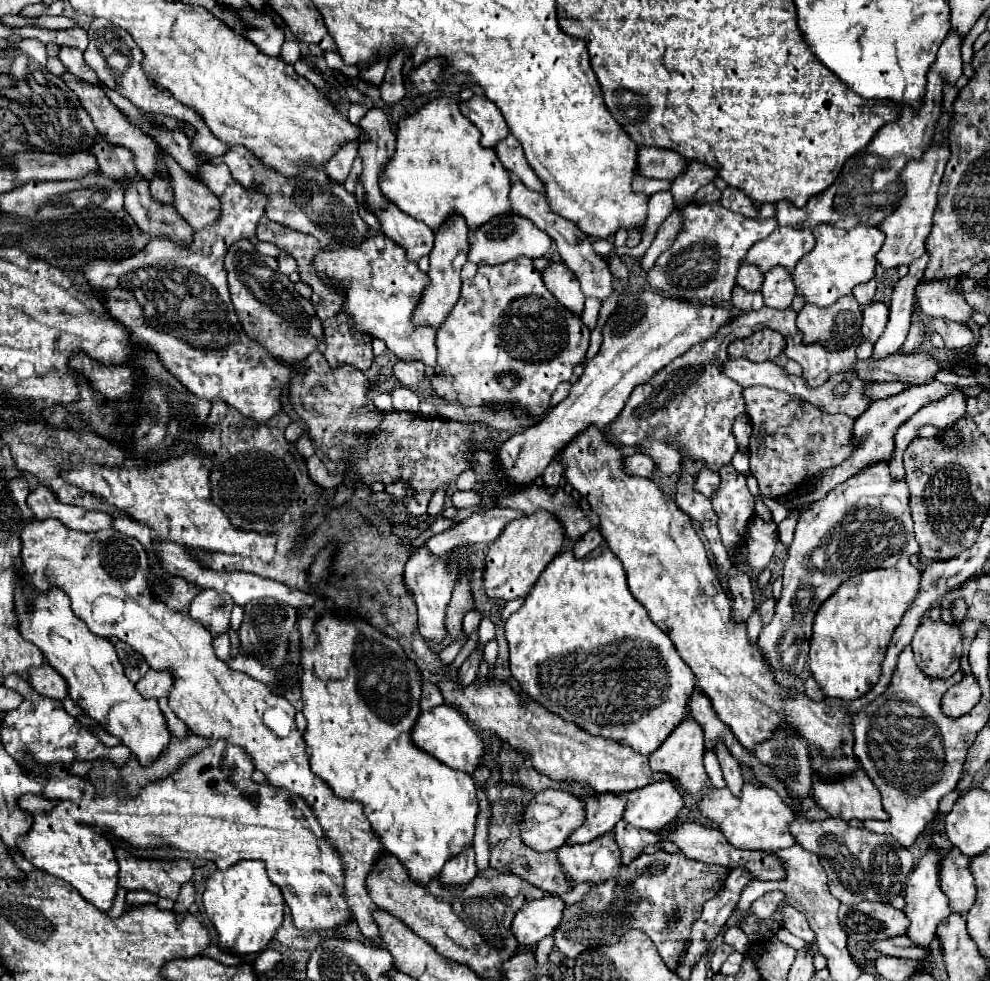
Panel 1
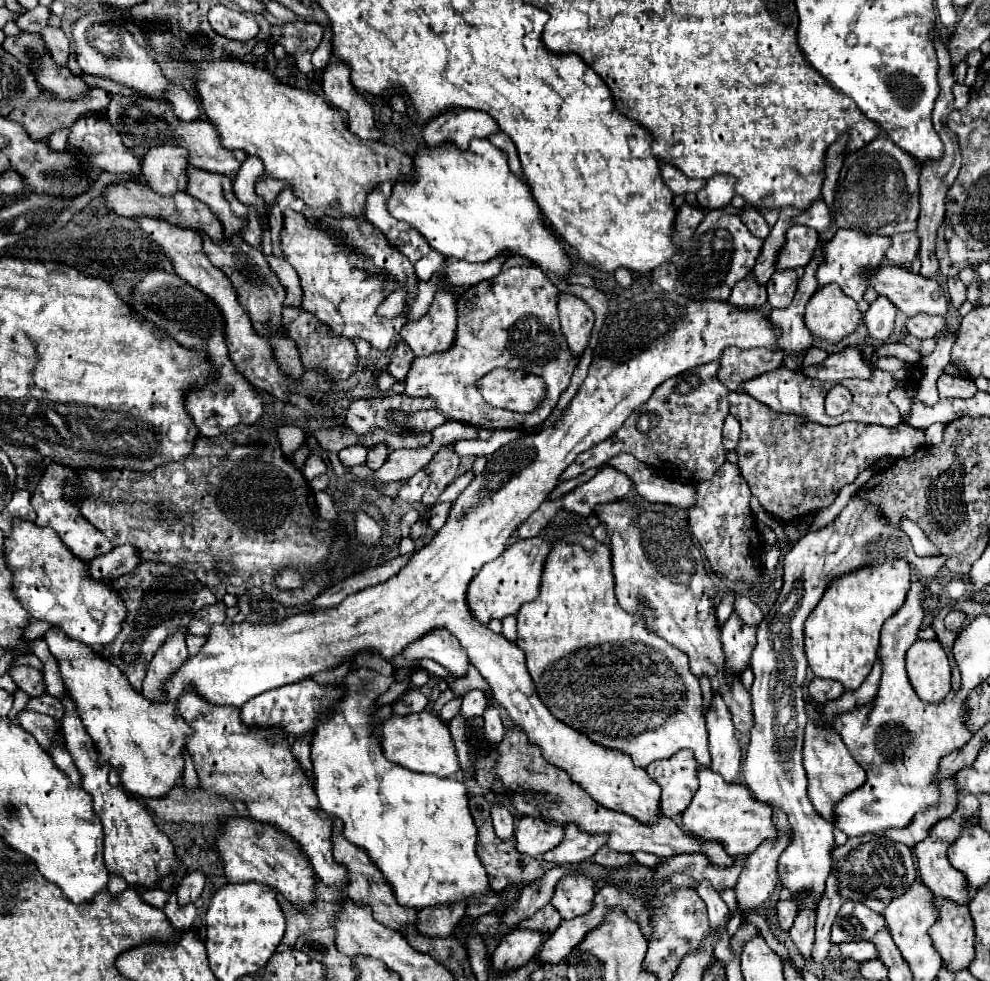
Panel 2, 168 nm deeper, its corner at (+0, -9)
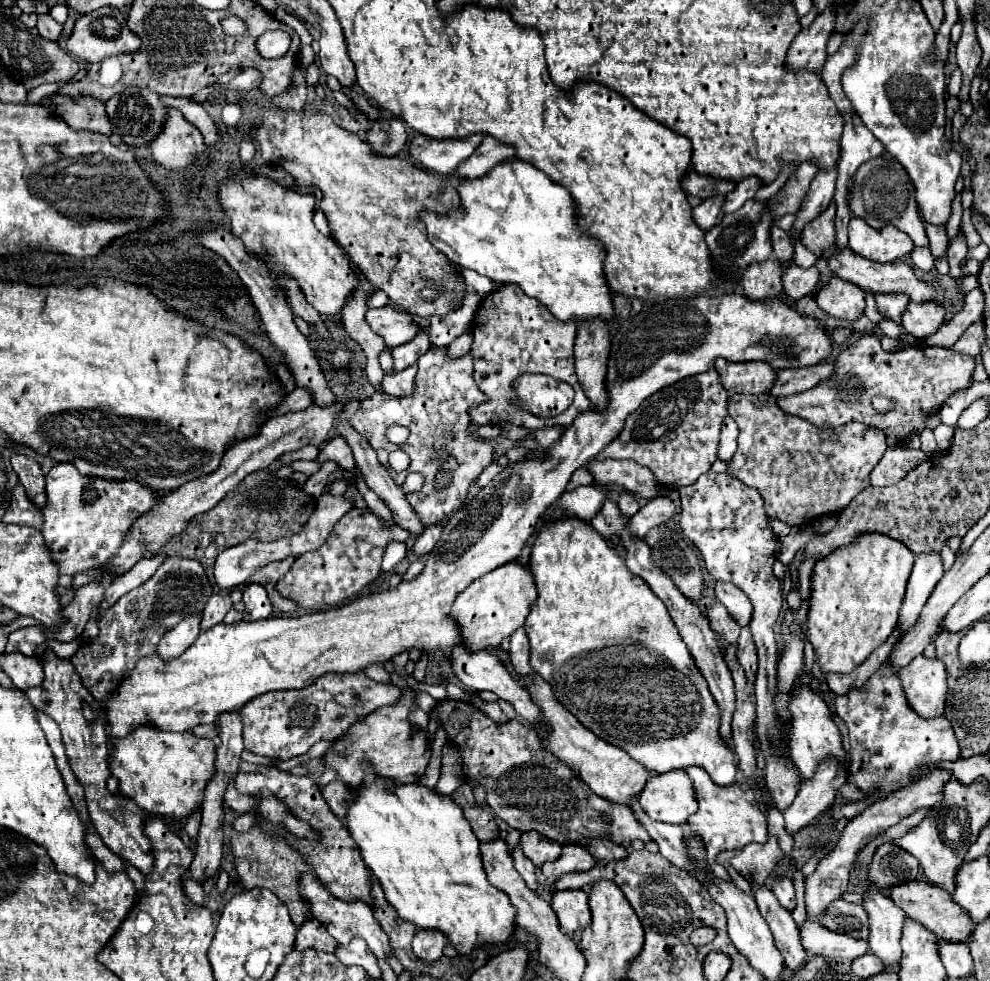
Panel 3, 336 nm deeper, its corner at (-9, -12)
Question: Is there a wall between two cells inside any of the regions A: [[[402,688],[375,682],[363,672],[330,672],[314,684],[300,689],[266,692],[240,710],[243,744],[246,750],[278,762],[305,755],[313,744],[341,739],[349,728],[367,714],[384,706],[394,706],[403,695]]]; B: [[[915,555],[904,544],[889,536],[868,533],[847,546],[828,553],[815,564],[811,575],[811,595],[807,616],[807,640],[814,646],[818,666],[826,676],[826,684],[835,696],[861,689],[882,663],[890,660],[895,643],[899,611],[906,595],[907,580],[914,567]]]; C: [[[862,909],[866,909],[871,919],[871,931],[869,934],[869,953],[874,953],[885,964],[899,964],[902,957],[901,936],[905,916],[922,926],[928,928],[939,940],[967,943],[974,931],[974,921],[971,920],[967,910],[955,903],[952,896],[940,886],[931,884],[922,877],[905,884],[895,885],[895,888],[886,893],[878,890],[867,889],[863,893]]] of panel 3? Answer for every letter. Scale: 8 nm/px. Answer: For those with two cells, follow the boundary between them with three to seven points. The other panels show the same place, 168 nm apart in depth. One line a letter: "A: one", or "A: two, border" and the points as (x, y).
A: one
B: two, border (895, 630), (853, 670), (845, 673), (831, 671), (828, 674)
C: two, border (885, 893), (896, 904), (905, 915)

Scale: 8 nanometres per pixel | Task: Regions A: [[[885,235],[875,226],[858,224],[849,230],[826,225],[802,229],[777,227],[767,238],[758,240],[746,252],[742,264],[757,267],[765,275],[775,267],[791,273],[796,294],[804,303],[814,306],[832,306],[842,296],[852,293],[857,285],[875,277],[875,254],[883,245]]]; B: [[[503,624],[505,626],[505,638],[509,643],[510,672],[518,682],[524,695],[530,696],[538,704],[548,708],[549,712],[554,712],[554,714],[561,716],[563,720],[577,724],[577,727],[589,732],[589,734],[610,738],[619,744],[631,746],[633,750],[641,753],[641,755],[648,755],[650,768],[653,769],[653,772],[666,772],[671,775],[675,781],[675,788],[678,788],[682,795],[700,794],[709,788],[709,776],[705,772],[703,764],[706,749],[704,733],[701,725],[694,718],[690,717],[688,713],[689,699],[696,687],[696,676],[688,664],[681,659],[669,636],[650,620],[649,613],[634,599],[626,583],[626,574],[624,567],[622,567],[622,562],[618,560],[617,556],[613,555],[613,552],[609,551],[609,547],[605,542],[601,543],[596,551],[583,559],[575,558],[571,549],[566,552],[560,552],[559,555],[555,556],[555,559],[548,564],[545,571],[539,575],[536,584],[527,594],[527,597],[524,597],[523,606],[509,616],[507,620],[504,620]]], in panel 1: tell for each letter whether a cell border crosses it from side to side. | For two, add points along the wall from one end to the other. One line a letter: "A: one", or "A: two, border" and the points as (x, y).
A: two, border (812, 229), (813, 246), (795, 264), (792, 273)
B: two, border (688, 716), (667, 735), (648, 755)

